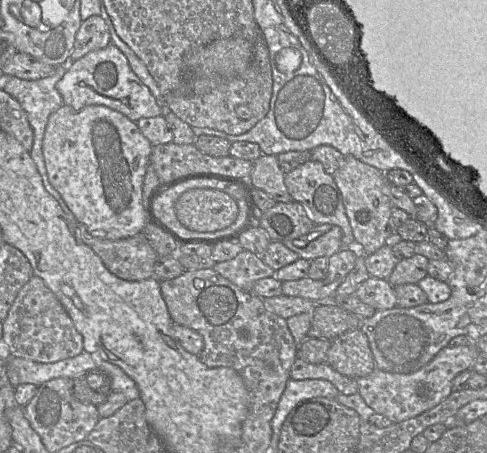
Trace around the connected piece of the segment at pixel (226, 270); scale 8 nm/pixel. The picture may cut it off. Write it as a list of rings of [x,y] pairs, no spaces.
[[[245,249],[231,260],[215,263],[213,269],[247,292],[253,292],[253,286],[258,280],[275,275],[275,271],[259,256]]]

